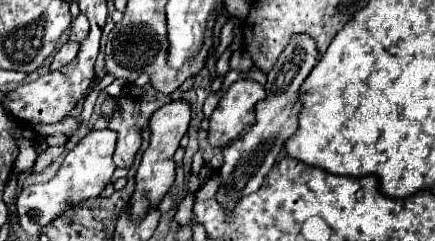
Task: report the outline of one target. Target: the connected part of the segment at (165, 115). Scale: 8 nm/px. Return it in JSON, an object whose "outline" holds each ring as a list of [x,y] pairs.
{"outline":[[[175,100],[175,102],[169,102],[167,106],[159,108],[153,116],[151,116],[151,142],[149,142],[149,148],[143,152],[143,158],[141,158],[141,164],[137,168],[137,174],[135,174],[135,192],[133,196],[129,198],[129,218],[131,222],[139,222],[143,220],[143,216],[157,208],[161,204],[161,200],[165,198],[165,194],[171,190],[173,182],[175,182],[175,162],[173,162],[173,154],[175,150],[179,148],[179,142],[183,138],[183,134],[187,132],[189,128],[189,120],[191,120],[191,110],[189,110],[189,104],[185,100]]]}

